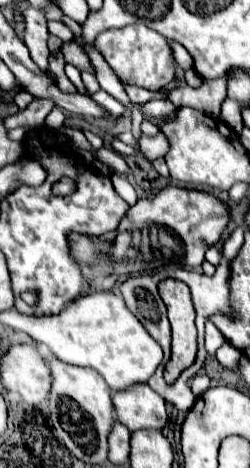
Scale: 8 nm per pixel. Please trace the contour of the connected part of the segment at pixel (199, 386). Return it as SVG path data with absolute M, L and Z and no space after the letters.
M197 374L197 376L193 378L193 384L191 384L195 396L201 396L209 386L211 386L211 380L209 380L209 376L205 376L205 374Z

